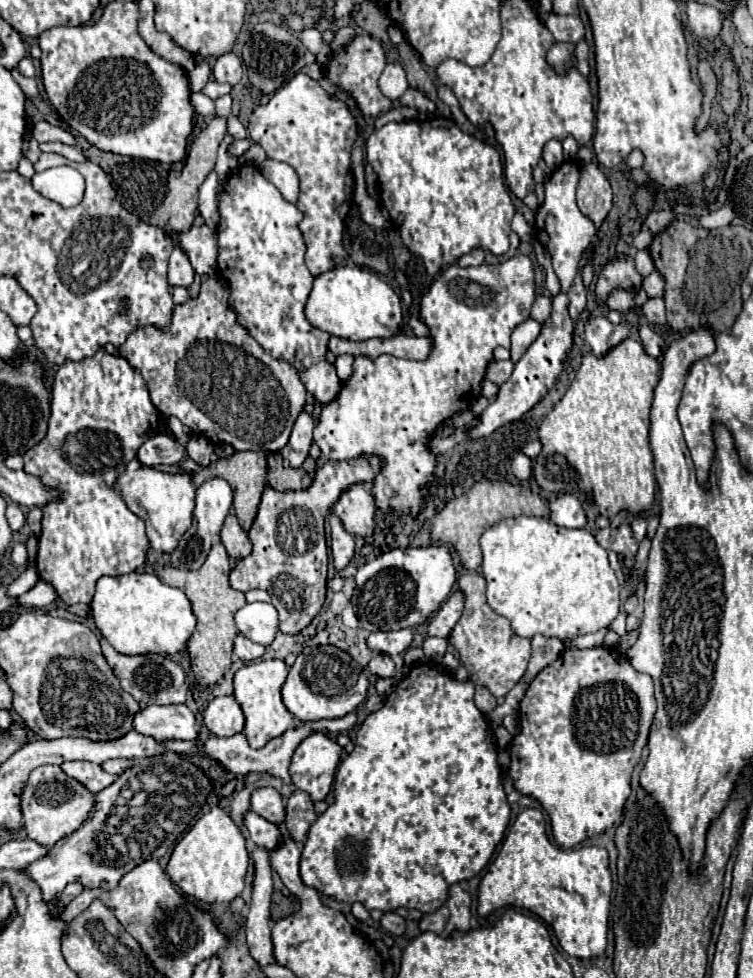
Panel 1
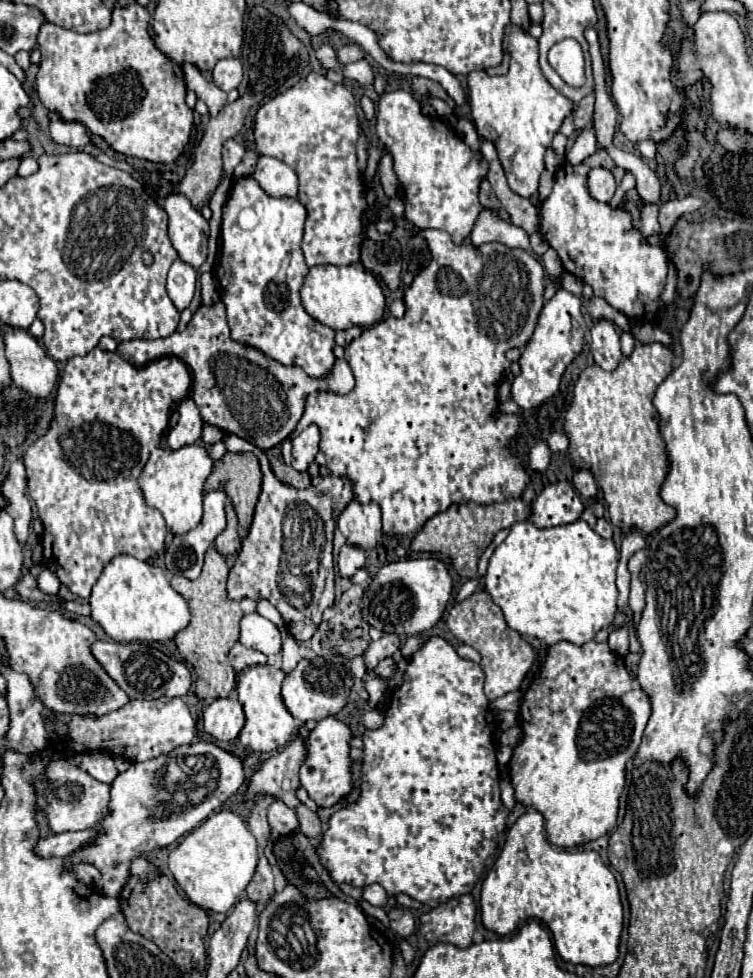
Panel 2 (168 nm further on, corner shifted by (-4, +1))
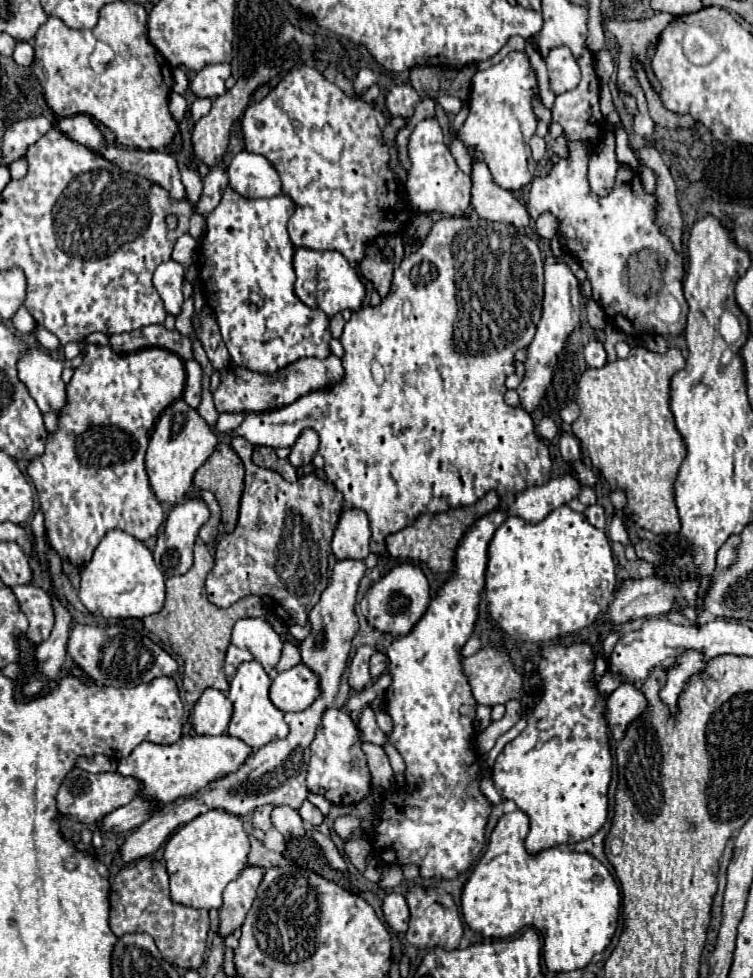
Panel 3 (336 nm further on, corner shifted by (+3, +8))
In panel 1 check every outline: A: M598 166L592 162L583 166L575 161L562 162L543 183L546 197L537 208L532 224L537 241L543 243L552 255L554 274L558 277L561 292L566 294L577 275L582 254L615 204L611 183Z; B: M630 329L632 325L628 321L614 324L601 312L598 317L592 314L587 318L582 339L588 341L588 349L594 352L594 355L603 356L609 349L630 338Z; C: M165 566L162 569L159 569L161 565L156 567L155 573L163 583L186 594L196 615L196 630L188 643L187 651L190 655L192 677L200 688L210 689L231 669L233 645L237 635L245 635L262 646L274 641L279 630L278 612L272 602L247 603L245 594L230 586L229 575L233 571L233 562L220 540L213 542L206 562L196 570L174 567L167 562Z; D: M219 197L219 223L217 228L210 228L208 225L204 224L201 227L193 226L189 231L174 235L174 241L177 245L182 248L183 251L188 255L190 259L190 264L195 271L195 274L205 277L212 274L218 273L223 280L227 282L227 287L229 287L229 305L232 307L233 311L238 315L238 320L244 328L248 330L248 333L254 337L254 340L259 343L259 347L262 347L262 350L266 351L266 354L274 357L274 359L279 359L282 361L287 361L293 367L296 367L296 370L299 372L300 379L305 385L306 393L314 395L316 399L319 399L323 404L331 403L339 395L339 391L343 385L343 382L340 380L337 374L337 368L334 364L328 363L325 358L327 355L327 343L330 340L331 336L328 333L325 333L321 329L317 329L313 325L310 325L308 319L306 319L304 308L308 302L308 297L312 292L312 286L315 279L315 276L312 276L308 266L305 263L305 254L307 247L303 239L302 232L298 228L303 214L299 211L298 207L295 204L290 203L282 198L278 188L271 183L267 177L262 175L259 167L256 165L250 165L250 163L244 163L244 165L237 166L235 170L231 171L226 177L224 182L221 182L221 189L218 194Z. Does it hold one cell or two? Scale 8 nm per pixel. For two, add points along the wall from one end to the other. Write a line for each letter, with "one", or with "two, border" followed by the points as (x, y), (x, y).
A: two, border (581, 166), (575, 192), (576, 206), (597, 228)
B: one
C: two, border (246, 604), (234, 614), (235, 626), (239, 633)
D: two, border (216, 229), (218, 248), (217, 272)

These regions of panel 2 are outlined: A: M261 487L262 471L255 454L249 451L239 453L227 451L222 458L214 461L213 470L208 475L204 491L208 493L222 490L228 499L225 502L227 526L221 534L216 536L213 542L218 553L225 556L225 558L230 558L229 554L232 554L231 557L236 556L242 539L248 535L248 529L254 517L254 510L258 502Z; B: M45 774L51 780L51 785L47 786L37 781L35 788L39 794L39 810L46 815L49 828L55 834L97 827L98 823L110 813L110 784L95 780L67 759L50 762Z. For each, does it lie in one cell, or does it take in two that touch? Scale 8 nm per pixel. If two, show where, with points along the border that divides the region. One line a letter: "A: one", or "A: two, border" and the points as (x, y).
A: two, border (228, 499), (235, 511), (237, 533), (241, 539)
B: one

